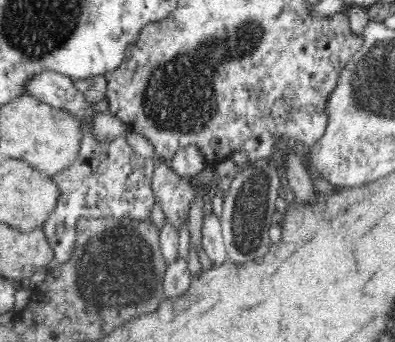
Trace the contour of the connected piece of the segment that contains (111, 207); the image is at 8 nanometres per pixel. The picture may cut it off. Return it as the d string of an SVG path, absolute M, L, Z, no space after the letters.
M90 132L82 140L81 152L74 164L50 177L57 190L56 202L40 230L58 262L70 256L81 218L143 219L157 202L151 186L155 159L145 159L124 137L99 146L93 136Z

